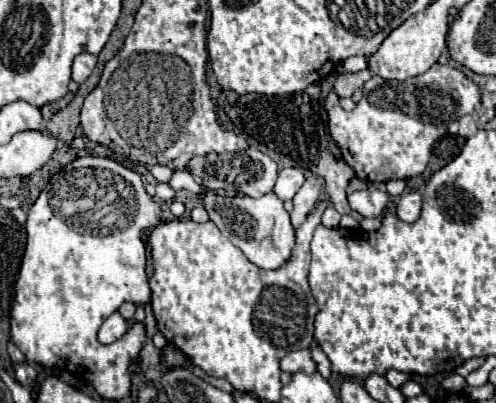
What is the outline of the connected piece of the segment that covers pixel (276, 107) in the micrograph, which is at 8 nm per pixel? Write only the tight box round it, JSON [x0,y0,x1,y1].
[227,85,363,221]

